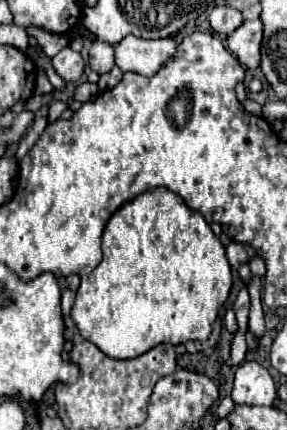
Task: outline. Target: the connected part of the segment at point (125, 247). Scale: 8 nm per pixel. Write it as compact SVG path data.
M156 189L122 205L104 229L102 251L104 257L100 265L92 273L82 275L70 313L84 339L92 341L112 359L134 359L160 343L178 345L208 339L220 307L228 299L232 271L224 245L204 217L192 211L180 195L168 189Z

